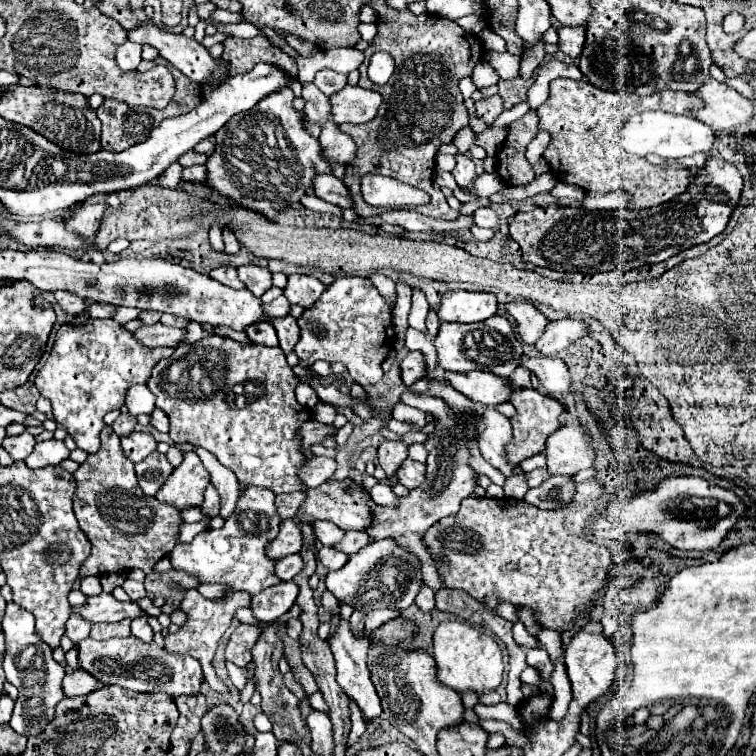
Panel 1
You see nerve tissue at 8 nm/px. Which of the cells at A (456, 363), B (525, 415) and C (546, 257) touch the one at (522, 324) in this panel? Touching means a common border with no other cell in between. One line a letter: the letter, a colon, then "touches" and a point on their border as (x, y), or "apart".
A: touches (516, 334)
B: apart
C: apart

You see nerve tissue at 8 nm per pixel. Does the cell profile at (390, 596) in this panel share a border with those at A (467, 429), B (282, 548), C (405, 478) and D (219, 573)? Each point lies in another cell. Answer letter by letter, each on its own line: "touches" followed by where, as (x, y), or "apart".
A: touches (407, 550)
B: apart
C: apart
D: apart

